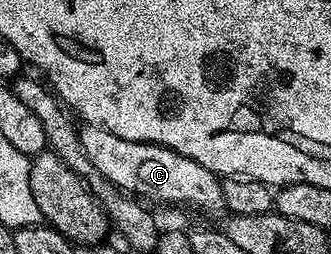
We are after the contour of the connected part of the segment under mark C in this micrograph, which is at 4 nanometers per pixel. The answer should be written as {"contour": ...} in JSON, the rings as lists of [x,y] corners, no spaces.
{"contour":[[[84,124],[79,129],[79,139],[81,147],[85,147],[85,155],[89,155],[89,163],[93,163],[93,167],[97,167],[97,171],[101,171],[105,179],[109,179],[123,192],[132,194],[147,203],[160,201],[163,205],[188,205],[189,208],[200,209],[203,213],[224,212],[220,178],[213,171],[201,167],[201,163],[185,155],[177,155],[163,145],[154,145],[148,141],[121,139],[121,135],[113,135],[113,131],[103,129],[100,125]]]}

